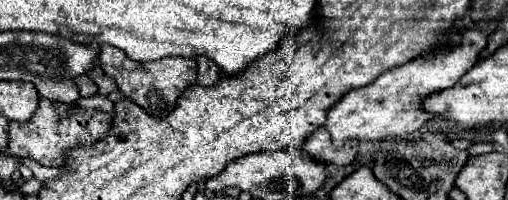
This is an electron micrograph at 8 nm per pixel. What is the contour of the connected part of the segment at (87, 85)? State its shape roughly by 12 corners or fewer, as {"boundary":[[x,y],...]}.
{"boundary":[[86,74],[76,78],[82,96],[98,92],[98,86]]}

